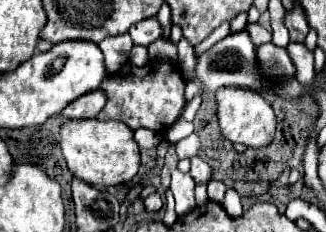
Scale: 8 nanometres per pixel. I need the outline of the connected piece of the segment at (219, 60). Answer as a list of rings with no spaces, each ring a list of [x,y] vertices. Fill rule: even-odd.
[[[238,32],[238,34],[228,34],[224,40],[220,40],[218,44],[214,44],[208,52],[204,52],[198,60],[198,68],[196,68],[198,76],[196,76],[196,82],[190,82],[186,84],[186,90],[184,90],[184,96],[186,96],[186,102],[190,102],[196,94],[196,90],[218,90],[222,86],[234,86],[234,88],[250,88],[250,90],[256,90],[258,94],[262,96],[286,96],[286,98],[296,98],[302,94],[302,84],[296,80],[296,78],[286,78],[284,82],[270,82],[270,80],[264,80],[260,76],[260,70],[258,70],[258,62],[256,62],[256,46],[252,44],[248,32]]]

